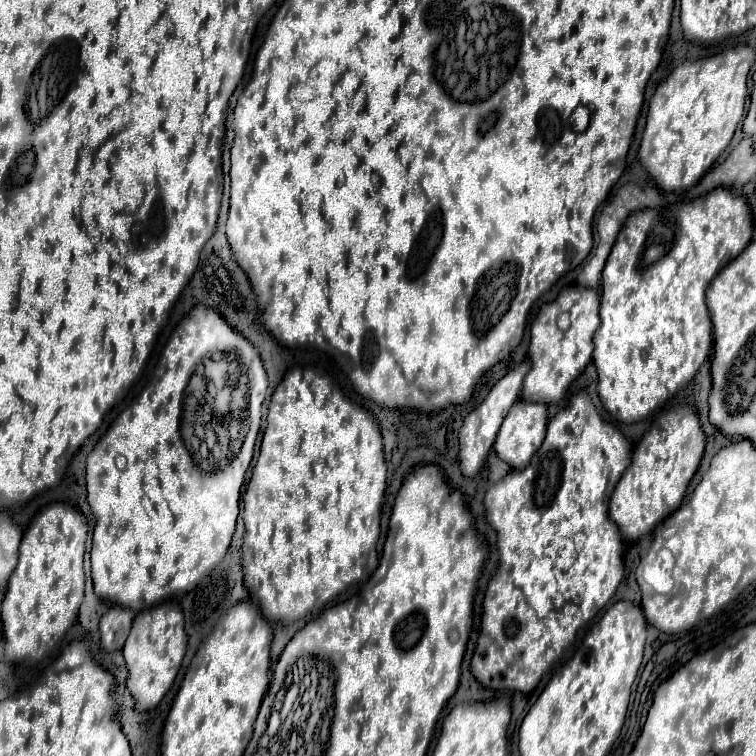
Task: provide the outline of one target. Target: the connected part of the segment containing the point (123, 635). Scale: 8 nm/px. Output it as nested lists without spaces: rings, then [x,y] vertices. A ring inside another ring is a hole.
[[[121,606],[109,608],[109,612],[99,622],[101,648],[105,652],[121,650],[123,644],[125,644],[125,640],[127,640],[131,622],[133,622],[133,612],[131,610],[125,610]]]

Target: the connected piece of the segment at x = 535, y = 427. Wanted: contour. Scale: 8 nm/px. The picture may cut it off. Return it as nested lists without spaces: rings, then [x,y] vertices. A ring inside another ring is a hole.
[[[519,400],[501,424],[495,452],[511,468],[525,468],[539,450],[547,428],[547,406],[543,402]]]

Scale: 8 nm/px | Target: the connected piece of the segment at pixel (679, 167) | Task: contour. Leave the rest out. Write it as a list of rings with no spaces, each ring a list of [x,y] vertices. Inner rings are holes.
[[[751,46],[725,48],[713,56],[685,60],[655,90],[649,100],[639,158],[661,190],[691,188],[729,146],[745,114],[747,76],[753,62],[755,50]]]

